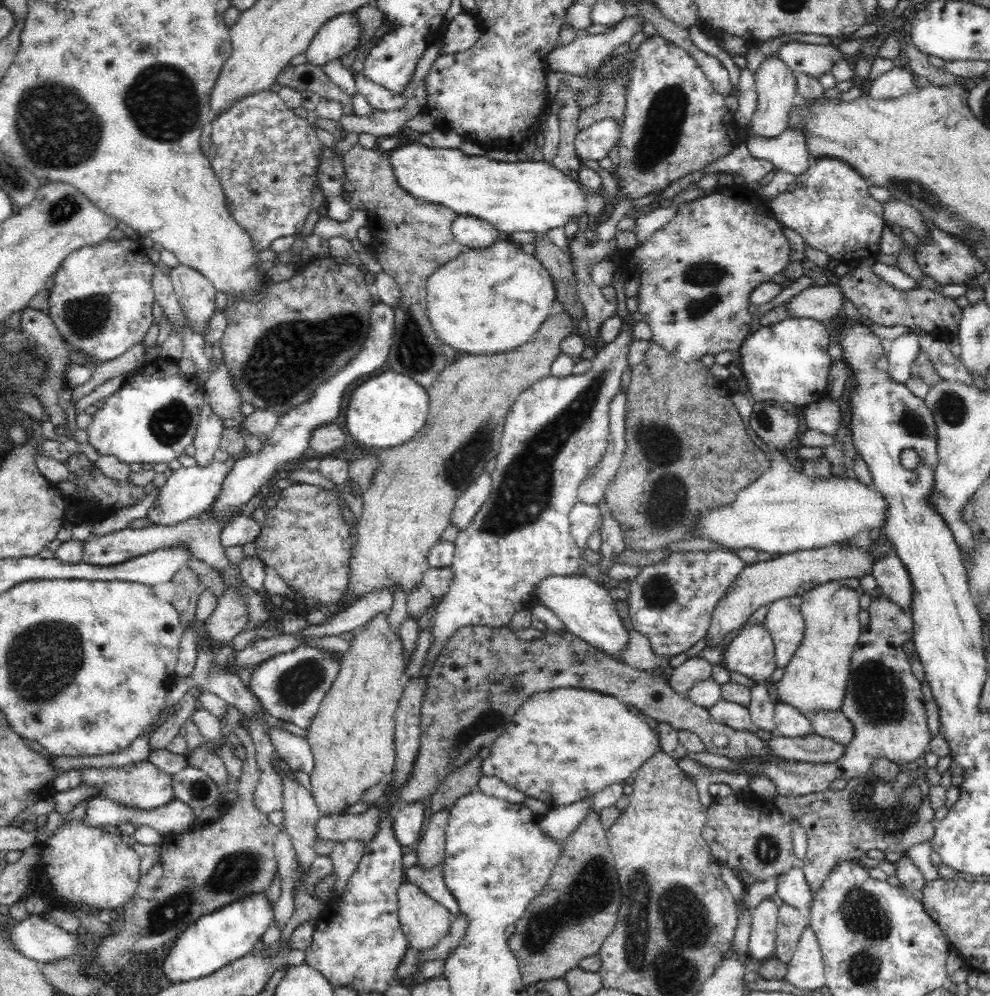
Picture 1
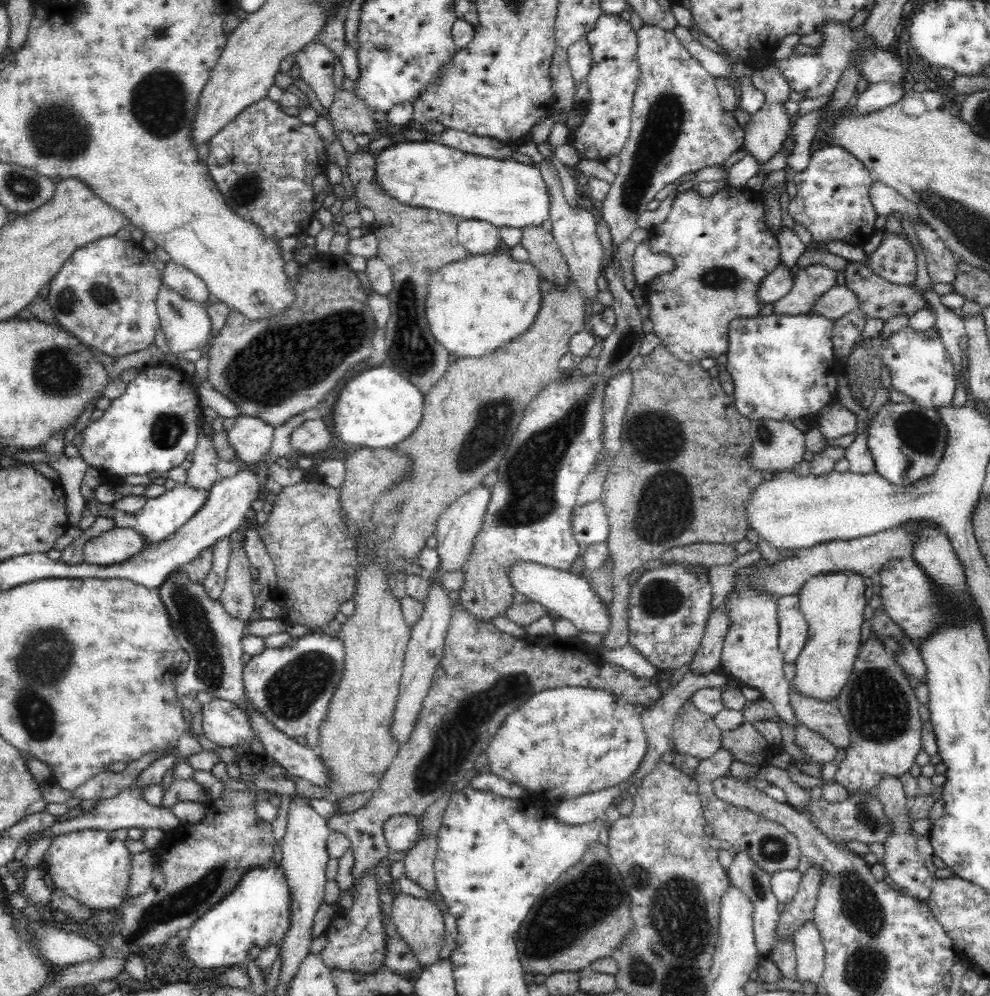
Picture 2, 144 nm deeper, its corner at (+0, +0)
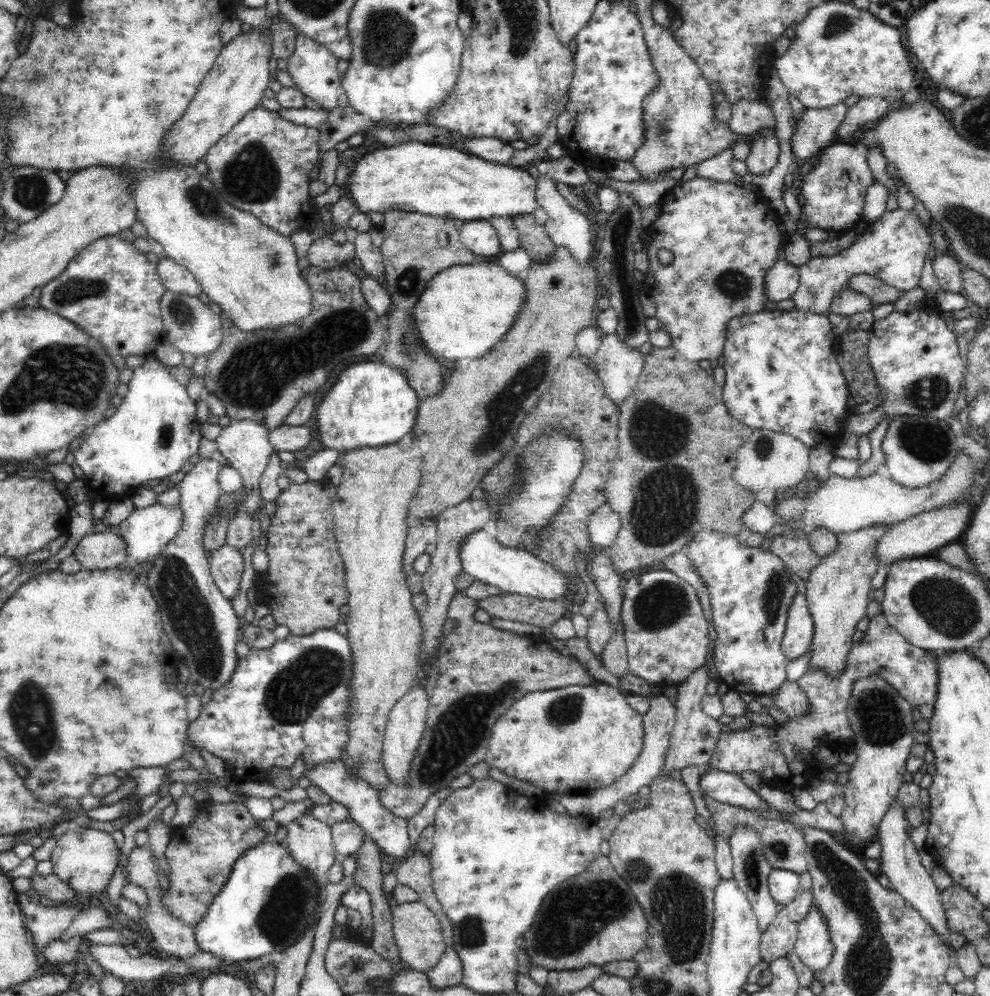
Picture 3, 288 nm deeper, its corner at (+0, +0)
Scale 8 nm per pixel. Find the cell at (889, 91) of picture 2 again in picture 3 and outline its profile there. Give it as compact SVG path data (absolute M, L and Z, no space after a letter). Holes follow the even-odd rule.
M872 98L860 100L856 106L852 106L846 112L842 124L836 130L834 144L844 142L844 140L852 140L856 136L856 132L864 132L870 122L876 122L886 112L888 112L888 104L884 100L876 100L876 98L874 100Z

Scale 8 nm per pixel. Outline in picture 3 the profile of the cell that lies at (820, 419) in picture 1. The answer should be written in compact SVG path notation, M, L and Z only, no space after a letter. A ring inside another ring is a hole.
M928 308L928 310L912 310L908 314L904 312L892 312L884 318L878 318L870 330L868 330L868 362L872 368L872 374L876 378L876 386L878 386L878 396L880 396L880 404L874 406L868 414L860 416L860 418L846 418L842 420L842 428L846 432L852 434L860 434L860 436L868 436L870 432L876 430L876 426L886 420L888 424L896 418L902 416L916 416L916 418L934 418L934 420L944 420L948 422L952 416L952 410L956 406L956 400L960 396L962 384L964 384L964 360L960 356L960 346L958 346L958 338L954 334L954 330L950 330L950 326L946 324L946 320L942 318L938 308Z

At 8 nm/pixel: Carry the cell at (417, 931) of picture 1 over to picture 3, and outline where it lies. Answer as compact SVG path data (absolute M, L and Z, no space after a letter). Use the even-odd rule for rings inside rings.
M420 900L410 902L410 904L400 904L392 912L392 934L394 934L394 940L396 940L400 962L404 966L408 966L410 970L416 970L416 972L426 972L426 974L432 972L432 968L440 962L440 958L442 958L442 954L448 946L444 942L444 930L442 930L440 920Z

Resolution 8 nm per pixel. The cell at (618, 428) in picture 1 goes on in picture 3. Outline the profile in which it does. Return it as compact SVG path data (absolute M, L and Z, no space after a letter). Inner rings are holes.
M606 334L592 360L608 398L620 406L634 392L646 354L642 354L642 348L630 348L620 334Z

